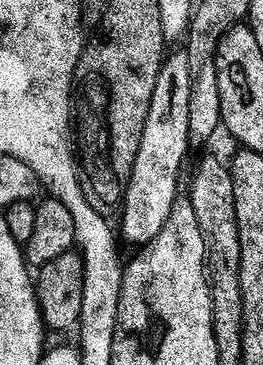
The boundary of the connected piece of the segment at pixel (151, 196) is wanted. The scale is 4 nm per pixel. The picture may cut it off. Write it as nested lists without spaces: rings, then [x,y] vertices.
[[[148,126],[142,131],[142,145],[134,160],[130,183],[126,185],[124,207],[121,209],[123,212],[120,236],[123,241],[126,239],[130,244],[145,246],[160,234],[174,209],[170,199],[178,198],[176,182],[172,178],[167,178],[168,172],[176,154],[175,148],[182,150],[186,143],[188,143],[187,137],[180,136],[176,129],[169,126],[163,128]]]

